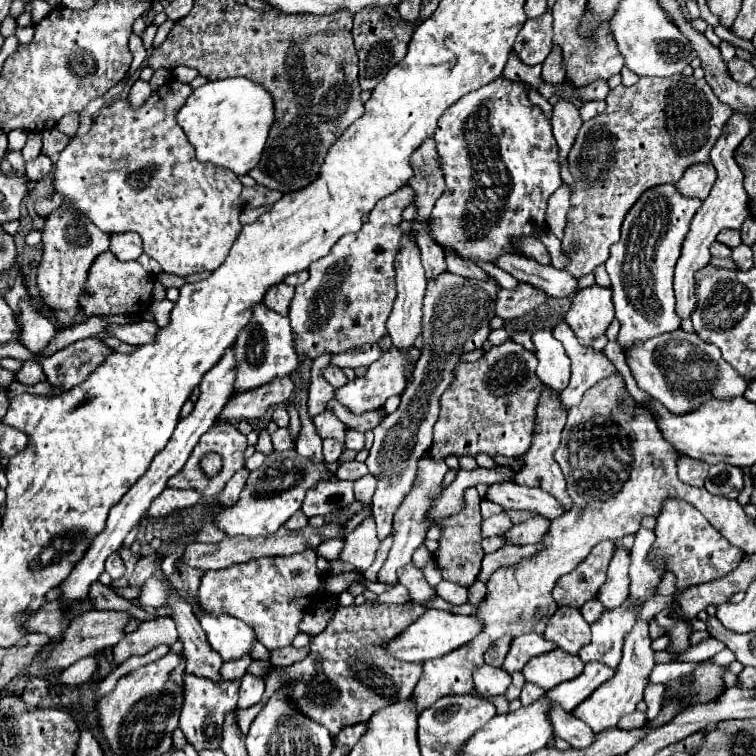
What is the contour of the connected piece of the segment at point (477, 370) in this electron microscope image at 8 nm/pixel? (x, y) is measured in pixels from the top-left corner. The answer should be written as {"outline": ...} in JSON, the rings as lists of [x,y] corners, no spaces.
{"outline":[[[512,340],[492,346],[476,362],[460,362],[454,370],[456,380],[440,398],[440,416],[434,426],[434,444],[430,450],[432,456],[442,460],[448,454],[524,454],[532,440],[536,406],[544,390],[544,384],[536,378],[536,366],[538,360],[534,352]]]}

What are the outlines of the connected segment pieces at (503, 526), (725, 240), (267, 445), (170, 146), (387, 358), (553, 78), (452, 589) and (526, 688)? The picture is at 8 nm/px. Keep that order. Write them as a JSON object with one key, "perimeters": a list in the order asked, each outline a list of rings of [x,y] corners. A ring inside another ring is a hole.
{"perimeters":[[[[498,514],[498,516],[490,516],[486,520],[482,520],[482,536],[484,538],[490,538],[490,536],[498,536],[498,534],[504,534],[506,530],[512,528],[512,522],[506,514]]],[[[722,230],[722,232],[716,236],[716,240],[722,242],[722,244],[726,244],[726,246],[730,246],[730,248],[736,248],[736,246],[742,244],[738,230]]],[[[266,428],[260,430],[258,434],[258,444],[256,444],[256,450],[264,452],[264,454],[272,454],[272,442],[270,442],[270,434]]],[[[168,80],[160,86],[144,106],[132,110],[128,100],[116,100],[102,108],[86,136],[74,136],[70,144],[60,152],[54,172],[52,188],[62,194],[62,204],[72,206],[106,234],[136,232],[144,242],[144,252],[154,258],[164,272],[186,276],[198,270],[212,272],[228,256],[234,240],[238,238],[242,224],[238,216],[242,184],[232,170],[220,166],[196,162],[192,144],[184,138],[184,132],[176,124],[176,110],[192,94],[190,84],[180,80]]],[[[394,346],[384,352],[374,364],[368,366],[368,374],[362,378],[354,378],[350,382],[346,382],[342,388],[338,388],[334,392],[334,400],[338,400],[344,408],[348,408],[352,414],[360,416],[368,410],[376,410],[382,408],[384,402],[388,400],[388,396],[396,396],[402,394],[406,388],[406,374],[404,374],[404,366],[408,366],[408,354],[402,354],[400,350],[396,350]]],[[[552,46],[552,52],[548,54],[548,58],[542,64],[542,78],[550,84],[560,84],[566,76],[566,64],[564,64],[564,56],[560,54],[560,46]]],[[[442,580],[436,586],[436,594],[450,604],[466,604],[466,598],[468,598],[468,590],[464,586],[448,582],[448,580]]],[[[526,682],[525,685],[522,688],[521,694],[520,694],[520,701],[523,706],[529,706],[533,702],[535,702],[542,694],[544,694],[545,691],[542,690],[540,687]]]]}

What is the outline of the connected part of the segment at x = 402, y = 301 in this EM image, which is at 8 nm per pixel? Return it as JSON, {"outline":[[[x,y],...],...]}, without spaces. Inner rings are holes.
{"outline":[[[410,232],[404,234],[404,246],[400,246],[400,254],[396,254],[396,286],[398,286],[398,296],[392,308],[392,314],[386,322],[388,334],[392,338],[392,344],[400,350],[408,350],[414,344],[414,338],[422,332],[422,300],[424,300],[424,290],[426,290],[426,278],[424,278],[424,268],[420,260],[420,248],[414,244],[414,238]]]}

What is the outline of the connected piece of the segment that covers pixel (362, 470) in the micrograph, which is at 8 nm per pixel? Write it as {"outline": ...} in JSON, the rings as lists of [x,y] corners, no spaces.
{"outline":[[[356,460],[344,462],[344,464],[338,466],[338,470],[336,470],[336,476],[338,476],[340,480],[350,480],[350,482],[354,482],[354,480],[366,476],[366,474],[368,474],[366,464],[364,464],[364,462],[356,462]]]}

